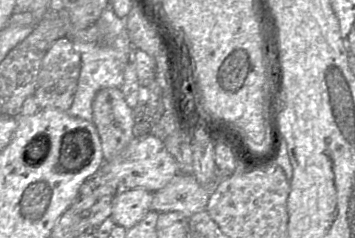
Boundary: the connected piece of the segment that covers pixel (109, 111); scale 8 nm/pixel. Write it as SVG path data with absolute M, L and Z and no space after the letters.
M104 88L97 92L92 103L93 120L96 126L104 157L104 162L114 159L134 138L132 108L126 103L118 88Z

